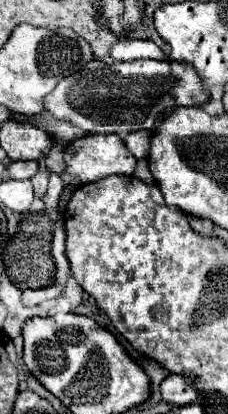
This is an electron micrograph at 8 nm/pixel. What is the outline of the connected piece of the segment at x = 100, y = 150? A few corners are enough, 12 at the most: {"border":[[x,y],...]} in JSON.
{"border":[[88,135],[66,149],[64,185],[132,175],[118,135]]}

